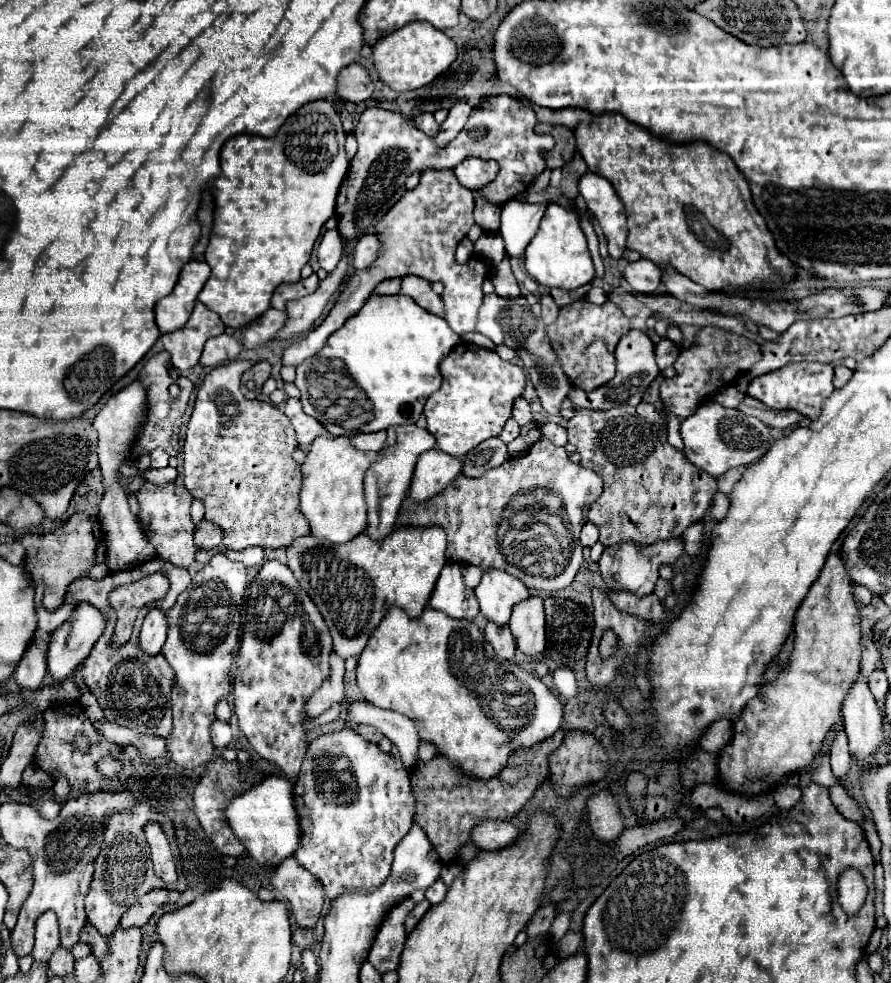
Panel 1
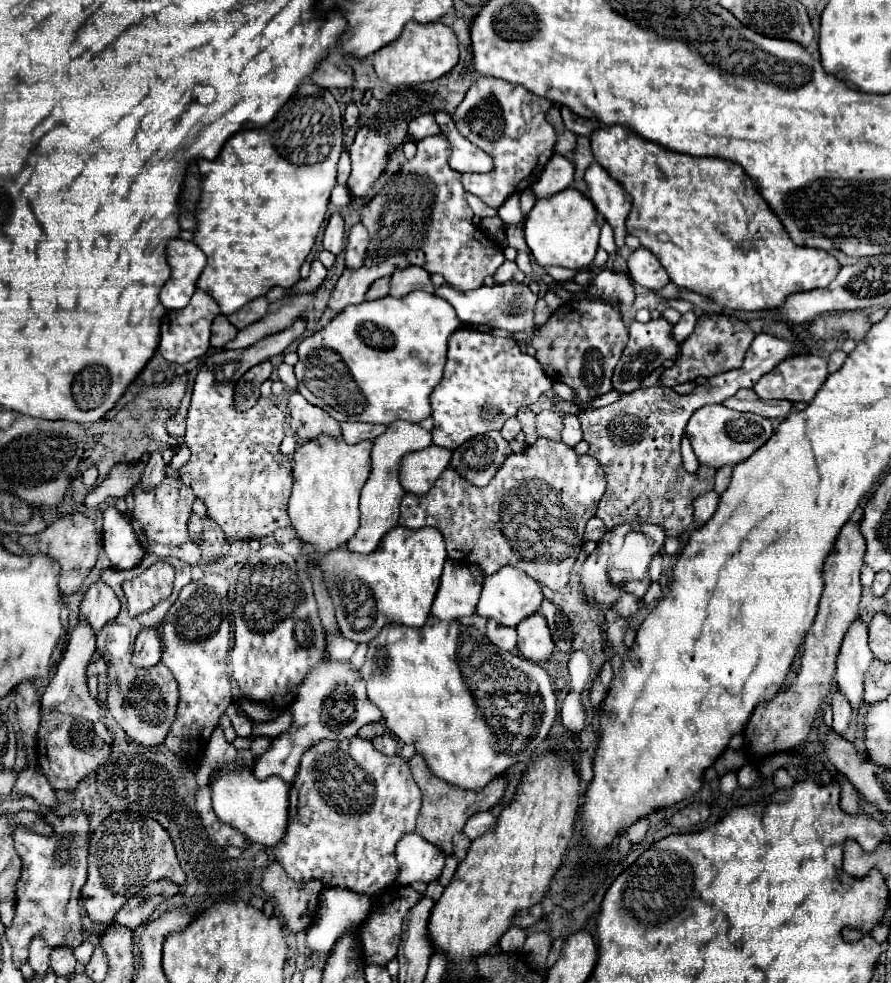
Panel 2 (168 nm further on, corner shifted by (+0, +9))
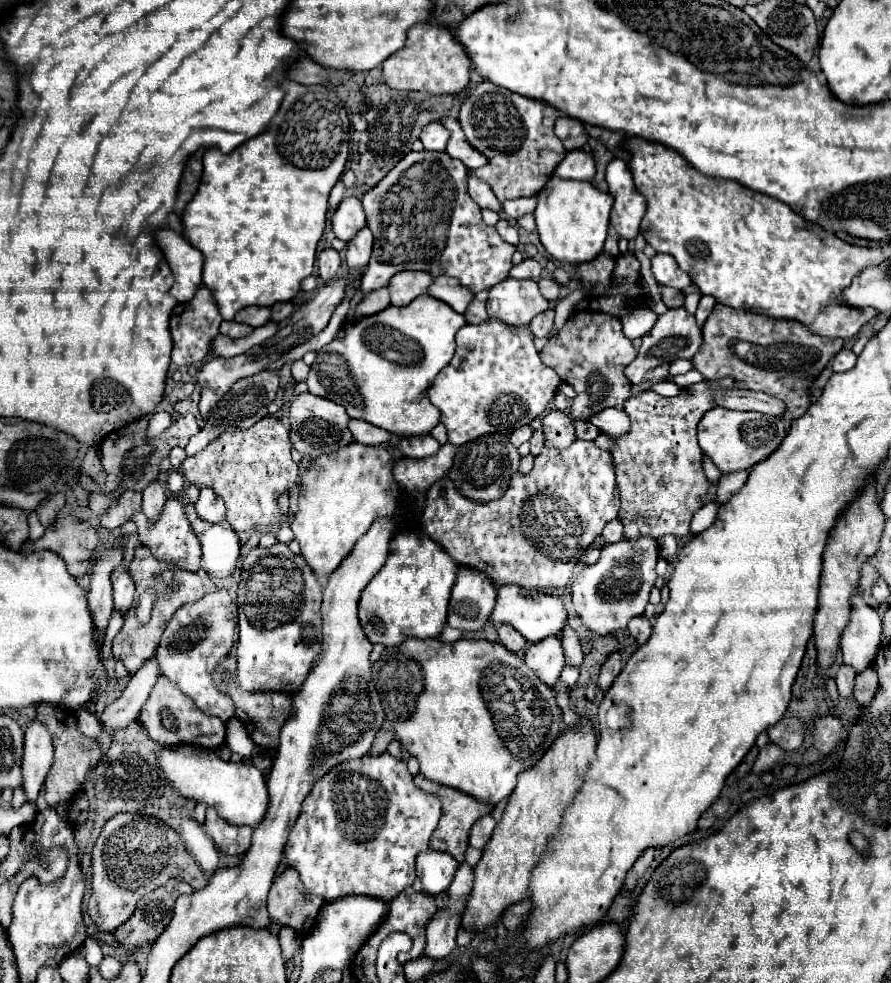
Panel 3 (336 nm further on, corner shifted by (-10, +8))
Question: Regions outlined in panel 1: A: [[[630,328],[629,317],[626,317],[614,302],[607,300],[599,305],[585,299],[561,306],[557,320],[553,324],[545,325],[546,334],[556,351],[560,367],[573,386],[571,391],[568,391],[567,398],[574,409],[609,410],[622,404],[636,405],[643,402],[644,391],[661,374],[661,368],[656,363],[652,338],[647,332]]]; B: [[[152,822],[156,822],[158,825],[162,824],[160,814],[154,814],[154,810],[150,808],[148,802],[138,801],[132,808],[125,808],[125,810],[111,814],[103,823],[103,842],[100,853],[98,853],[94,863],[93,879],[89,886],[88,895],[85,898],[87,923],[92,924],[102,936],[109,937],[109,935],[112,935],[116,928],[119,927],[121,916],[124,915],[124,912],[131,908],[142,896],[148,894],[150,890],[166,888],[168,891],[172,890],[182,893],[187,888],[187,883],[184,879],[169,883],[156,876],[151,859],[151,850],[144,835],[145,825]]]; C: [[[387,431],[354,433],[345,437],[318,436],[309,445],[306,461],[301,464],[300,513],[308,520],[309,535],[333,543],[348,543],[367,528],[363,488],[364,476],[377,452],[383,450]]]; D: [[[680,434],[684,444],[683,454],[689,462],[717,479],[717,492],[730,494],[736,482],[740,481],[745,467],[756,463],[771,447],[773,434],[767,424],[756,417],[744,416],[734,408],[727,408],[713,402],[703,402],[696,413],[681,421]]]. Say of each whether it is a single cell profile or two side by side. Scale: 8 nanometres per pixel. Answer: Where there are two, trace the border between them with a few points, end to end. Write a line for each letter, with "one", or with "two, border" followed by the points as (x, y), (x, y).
A: two, border (630, 329), (618, 341), (614, 350), (613, 376), (589, 392), (581, 387), (573, 387)
B: one
C: two, border (349, 437), (349, 442), (357, 449), (376, 452)
D: two, border (744, 467), (731, 467), (716, 478)

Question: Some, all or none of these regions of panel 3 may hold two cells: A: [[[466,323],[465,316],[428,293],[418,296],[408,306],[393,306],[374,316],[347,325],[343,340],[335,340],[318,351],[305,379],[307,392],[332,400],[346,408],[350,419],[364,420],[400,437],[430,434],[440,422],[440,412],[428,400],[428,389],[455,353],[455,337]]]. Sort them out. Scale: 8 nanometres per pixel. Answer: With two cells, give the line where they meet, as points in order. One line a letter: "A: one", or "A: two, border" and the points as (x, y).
A: one

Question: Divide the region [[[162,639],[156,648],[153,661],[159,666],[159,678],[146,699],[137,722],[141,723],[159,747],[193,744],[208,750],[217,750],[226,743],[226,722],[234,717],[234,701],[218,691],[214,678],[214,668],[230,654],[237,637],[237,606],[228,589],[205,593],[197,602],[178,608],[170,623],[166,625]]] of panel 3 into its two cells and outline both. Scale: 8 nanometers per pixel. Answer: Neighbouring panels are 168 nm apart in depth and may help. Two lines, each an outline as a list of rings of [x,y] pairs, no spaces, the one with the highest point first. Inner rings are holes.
[[[228,589],[205,593],[197,602],[178,608],[163,633],[153,657],[159,666],[159,677],[174,682],[205,715],[228,722],[234,717],[234,701],[218,691],[212,677],[214,668],[230,654],[237,637],[237,606]]]
[[[159,677],[146,699],[137,719],[159,747],[172,747],[180,744],[193,744],[208,750],[217,750],[226,743],[226,724],[218,717],[210,717],[199,711],[194,702],[179,691],[174,682]]]

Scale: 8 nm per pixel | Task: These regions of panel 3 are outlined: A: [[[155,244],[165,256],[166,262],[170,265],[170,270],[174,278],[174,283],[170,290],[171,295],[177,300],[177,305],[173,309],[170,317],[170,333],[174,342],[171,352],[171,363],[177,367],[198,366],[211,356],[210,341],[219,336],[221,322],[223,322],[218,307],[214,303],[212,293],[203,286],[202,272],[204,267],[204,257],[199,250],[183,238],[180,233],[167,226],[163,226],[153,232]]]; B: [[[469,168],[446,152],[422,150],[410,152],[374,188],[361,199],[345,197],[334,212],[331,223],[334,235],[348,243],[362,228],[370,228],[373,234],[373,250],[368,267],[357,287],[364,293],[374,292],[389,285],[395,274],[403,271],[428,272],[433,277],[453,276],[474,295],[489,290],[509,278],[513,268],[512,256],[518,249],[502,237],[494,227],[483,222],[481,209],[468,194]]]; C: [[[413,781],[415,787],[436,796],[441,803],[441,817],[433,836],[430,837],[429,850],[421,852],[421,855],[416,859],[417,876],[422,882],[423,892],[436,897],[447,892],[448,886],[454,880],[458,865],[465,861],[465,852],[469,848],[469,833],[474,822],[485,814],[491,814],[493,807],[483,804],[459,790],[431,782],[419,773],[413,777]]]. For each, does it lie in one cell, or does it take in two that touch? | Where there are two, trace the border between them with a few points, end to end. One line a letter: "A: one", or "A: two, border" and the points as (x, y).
A: two, border (202, 284), (191, 297), (177, 303)
B: two, border (361, 199), (365, 213), (367, 226)
C: two, border (429, 849), (445, 851), (459, 863)

